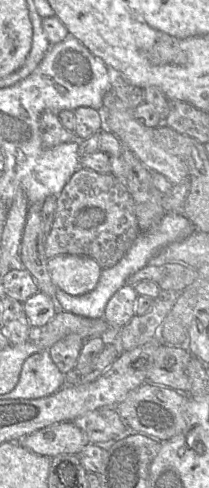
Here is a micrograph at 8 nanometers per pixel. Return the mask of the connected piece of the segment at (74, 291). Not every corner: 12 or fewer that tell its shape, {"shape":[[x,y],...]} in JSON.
{"shape":[[50,258],[53,284],[73,296],[92,291],[102,272],[94,259]]}

